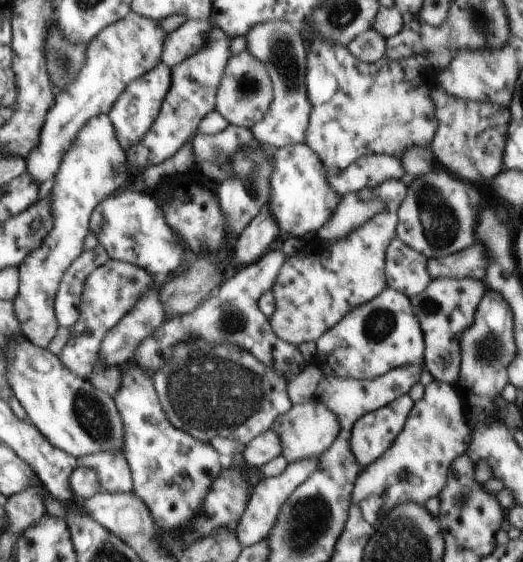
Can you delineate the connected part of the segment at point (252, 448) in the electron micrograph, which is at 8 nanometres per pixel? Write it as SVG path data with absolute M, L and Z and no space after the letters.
M269 429L262 434L258 434L254 440L242 447L245 464L253 468L260 468L276 457L281 456L282 446L280 436L276 430Z

